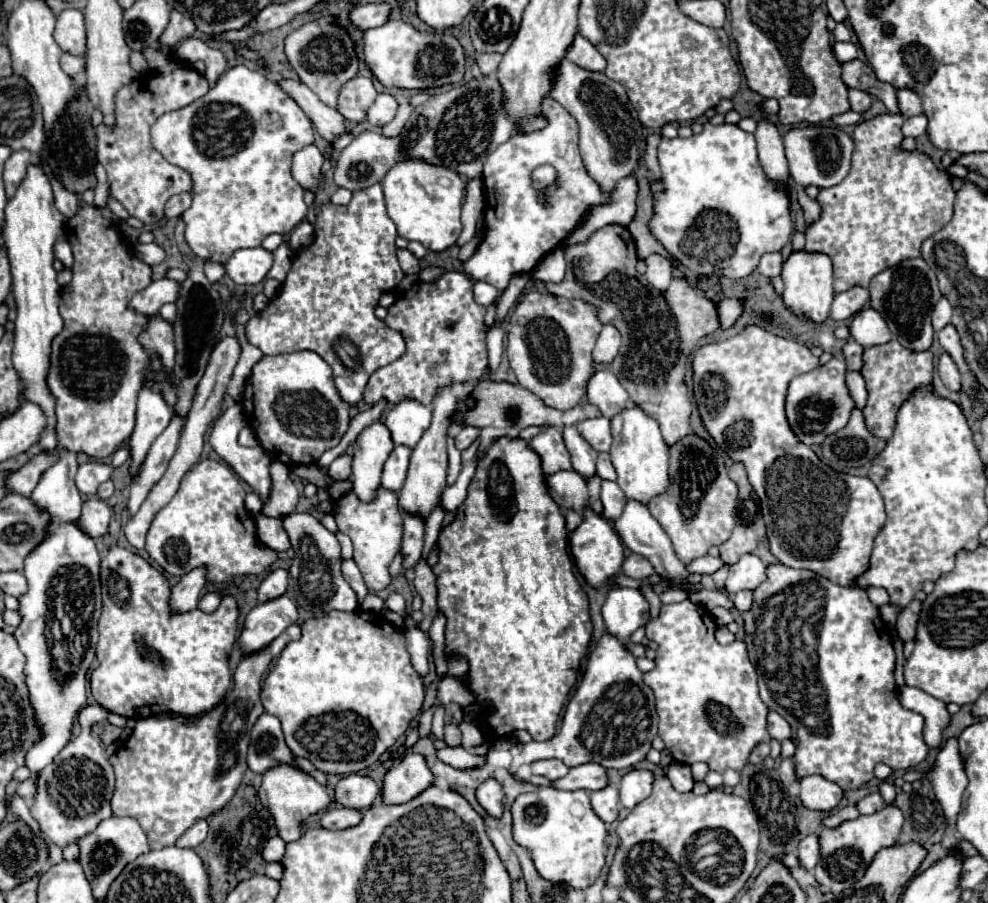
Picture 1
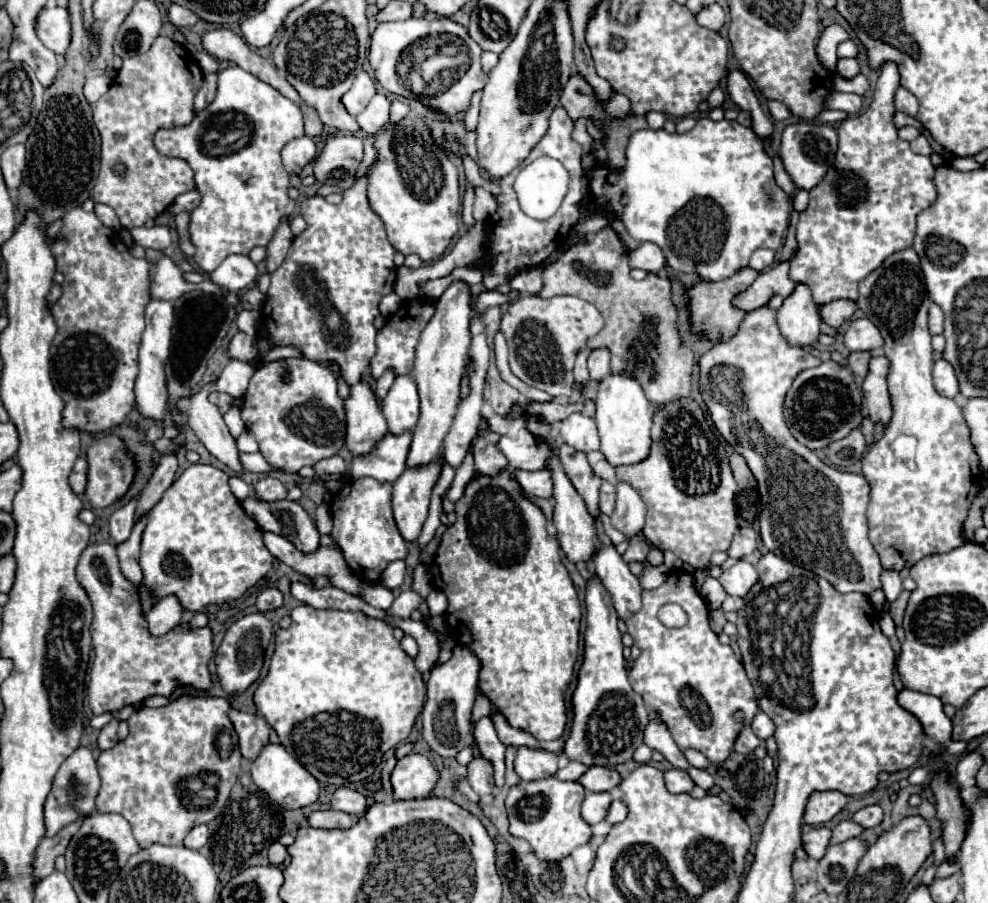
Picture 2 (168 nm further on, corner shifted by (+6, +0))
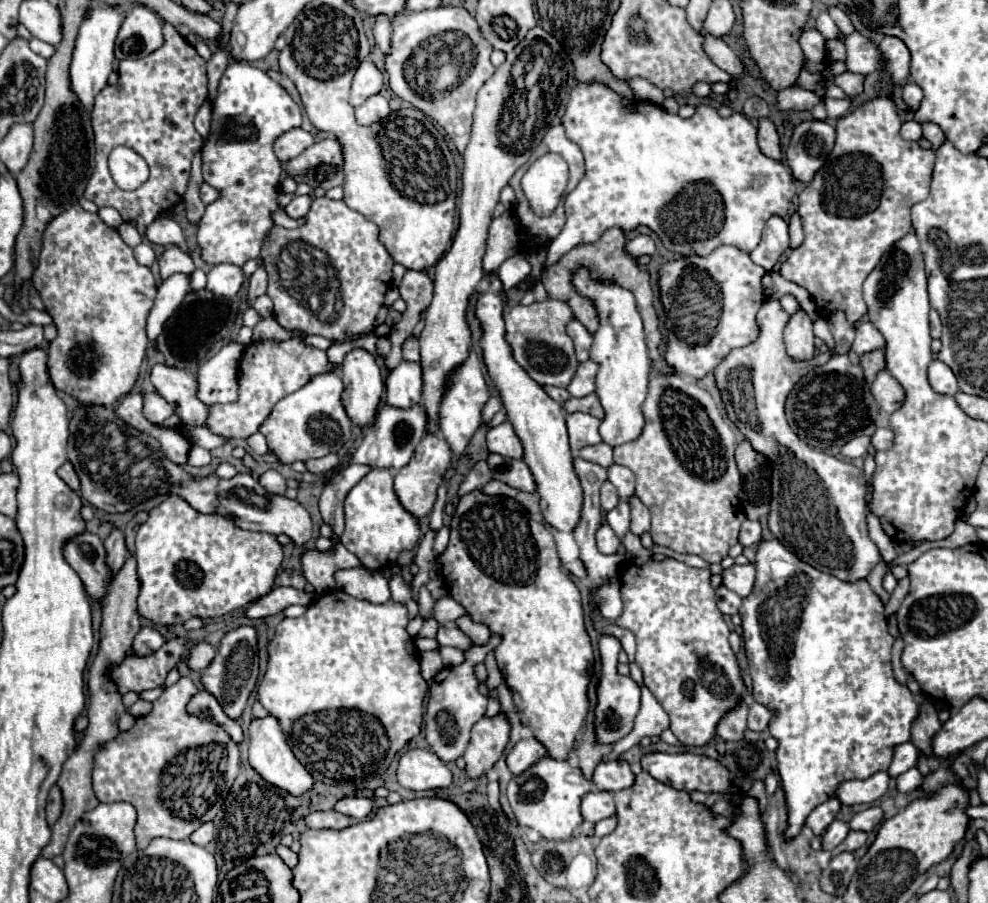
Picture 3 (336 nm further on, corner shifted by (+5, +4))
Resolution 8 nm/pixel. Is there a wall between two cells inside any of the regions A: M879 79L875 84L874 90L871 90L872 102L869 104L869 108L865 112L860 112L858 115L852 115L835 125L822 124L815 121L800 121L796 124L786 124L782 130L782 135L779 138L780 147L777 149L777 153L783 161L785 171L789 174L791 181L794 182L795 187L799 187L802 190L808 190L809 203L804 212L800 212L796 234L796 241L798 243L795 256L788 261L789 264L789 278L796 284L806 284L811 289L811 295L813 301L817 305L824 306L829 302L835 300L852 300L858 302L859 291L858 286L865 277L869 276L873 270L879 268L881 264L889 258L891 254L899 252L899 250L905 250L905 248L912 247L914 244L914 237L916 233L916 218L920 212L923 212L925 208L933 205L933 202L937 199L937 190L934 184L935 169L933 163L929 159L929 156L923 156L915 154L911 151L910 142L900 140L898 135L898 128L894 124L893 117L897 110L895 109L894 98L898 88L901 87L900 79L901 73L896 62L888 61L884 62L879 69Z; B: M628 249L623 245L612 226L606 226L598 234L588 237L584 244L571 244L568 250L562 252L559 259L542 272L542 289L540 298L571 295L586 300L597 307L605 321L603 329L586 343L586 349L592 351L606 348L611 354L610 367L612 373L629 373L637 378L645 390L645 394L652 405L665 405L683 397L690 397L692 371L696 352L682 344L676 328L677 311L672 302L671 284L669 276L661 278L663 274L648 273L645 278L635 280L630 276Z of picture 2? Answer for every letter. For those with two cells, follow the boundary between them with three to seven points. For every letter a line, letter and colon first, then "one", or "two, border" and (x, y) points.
A: two, border (837, 126), (835, 129), (837, 148), (832, 164), (822, 178), (808, 191)
B: one

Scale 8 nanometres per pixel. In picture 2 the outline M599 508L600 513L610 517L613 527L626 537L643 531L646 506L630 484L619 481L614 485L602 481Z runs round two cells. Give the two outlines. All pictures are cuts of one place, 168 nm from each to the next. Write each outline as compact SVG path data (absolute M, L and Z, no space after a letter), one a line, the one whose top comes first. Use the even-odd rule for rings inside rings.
M602 481L600 487L599 508L600 513L610 517L613 509L615 509L616 501L616 485L607 481Z
M619 481L616 484L615 509L610 515L610 522L616 530L626 537L643 531L646 520L646 506L630 484Z

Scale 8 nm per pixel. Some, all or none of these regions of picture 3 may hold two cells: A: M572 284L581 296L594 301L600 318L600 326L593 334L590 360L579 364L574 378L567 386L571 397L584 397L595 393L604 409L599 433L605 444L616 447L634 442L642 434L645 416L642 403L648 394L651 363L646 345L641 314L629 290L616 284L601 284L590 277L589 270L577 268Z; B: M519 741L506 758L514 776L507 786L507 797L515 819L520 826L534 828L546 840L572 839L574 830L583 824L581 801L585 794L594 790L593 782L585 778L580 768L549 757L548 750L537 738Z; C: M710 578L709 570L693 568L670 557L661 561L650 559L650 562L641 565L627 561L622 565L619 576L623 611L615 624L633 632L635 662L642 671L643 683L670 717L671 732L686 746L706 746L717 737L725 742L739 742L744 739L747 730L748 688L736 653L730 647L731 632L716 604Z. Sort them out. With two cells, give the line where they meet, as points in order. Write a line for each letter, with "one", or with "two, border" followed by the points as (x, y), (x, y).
A: two, border (590, 360), (592, 359), (598, 365), (594, 380), (595, 392)
B: two, border (548, 757), (542, 757), (527, 769), (514, 776)
C: two, border (747, 702), (743, 700), (717, 724), (717, 736)

